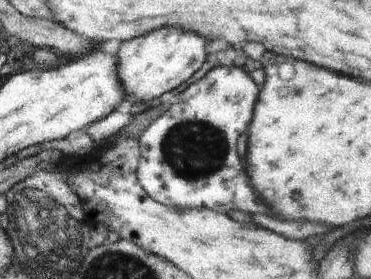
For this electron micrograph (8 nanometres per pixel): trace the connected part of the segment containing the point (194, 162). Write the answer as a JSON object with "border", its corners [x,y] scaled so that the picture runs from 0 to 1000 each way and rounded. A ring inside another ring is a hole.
{"border":[[[620,237],[571,244],[550,276],[520,294],[512,308],[504,308],[491,333],[482,333],[477,348],[464,358],[461,380],[439,398],[434,416],[426,416],[407,437],[372,498],[377,513],[375,642],[377,656],[396,681],[399,699],[410,706],[412,717],[431,720],[434,731],[485,749],[561,746],[580,760],[617,760],[617,753],[633,746],[633,753],[666,763],[668,771],[679,771],[682,763],[736,771],[728,746],[714,738],[714,724],[698,717],[698,703],[693,703],[693,692],[685,685],[679,652],[663,624],[658,577],[650,573],[639,541],[639,495],[666,466],[668,441],[677,437],[698,333],[695,301],[677,283],[677,272],[660,247]]]}

